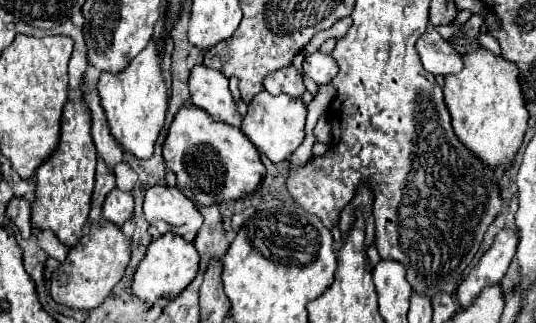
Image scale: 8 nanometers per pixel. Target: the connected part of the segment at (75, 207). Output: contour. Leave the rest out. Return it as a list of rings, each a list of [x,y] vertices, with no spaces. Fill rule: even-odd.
[[[67,101],[61,115],[61,141],[57,151],[47,157],[45,163],[35,171],[37,179],[37,201],[33,203],[31,221],[35,229],[53,231],[63,245],[73,247],[87,225],[91,191],[95,185],[95,163],[97,151],[91,137],[91,111],[85,107],[85,101]]]

